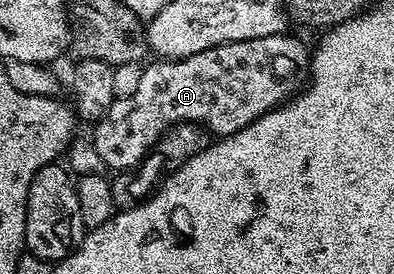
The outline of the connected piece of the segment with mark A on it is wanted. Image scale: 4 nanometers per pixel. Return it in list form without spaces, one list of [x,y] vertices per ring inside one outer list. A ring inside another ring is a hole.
[[[290,35],[237,40],[200,50],[200,54],[192,54],[188,58],[158,58],[153,61],[155,64],[147,63],[134,93],[115,98],[102,119],[93,125],[92,143],[96,154],[100,154],[111,173],[121,174],[137,168],[146,155],[154,151],[159,138],[177,124],[201,124],[214,138],[231,136],[236,134],[236,130],[244,130],[244,126],[256,122],[256,118],[297,96],[309,81],[311,49],[308,44],[306,48],[304,41]]]

